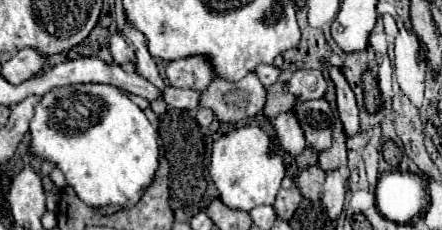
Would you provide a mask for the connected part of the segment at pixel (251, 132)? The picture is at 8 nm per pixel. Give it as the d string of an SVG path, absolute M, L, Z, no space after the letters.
M246 125L234 129L232 133L222 135L214 147L210 157L210 179L220 191L220 201L236 211L252 211L258 205L272 205L280 183L284 179L284 163L282 155L272 149L274 141L260 127Z

